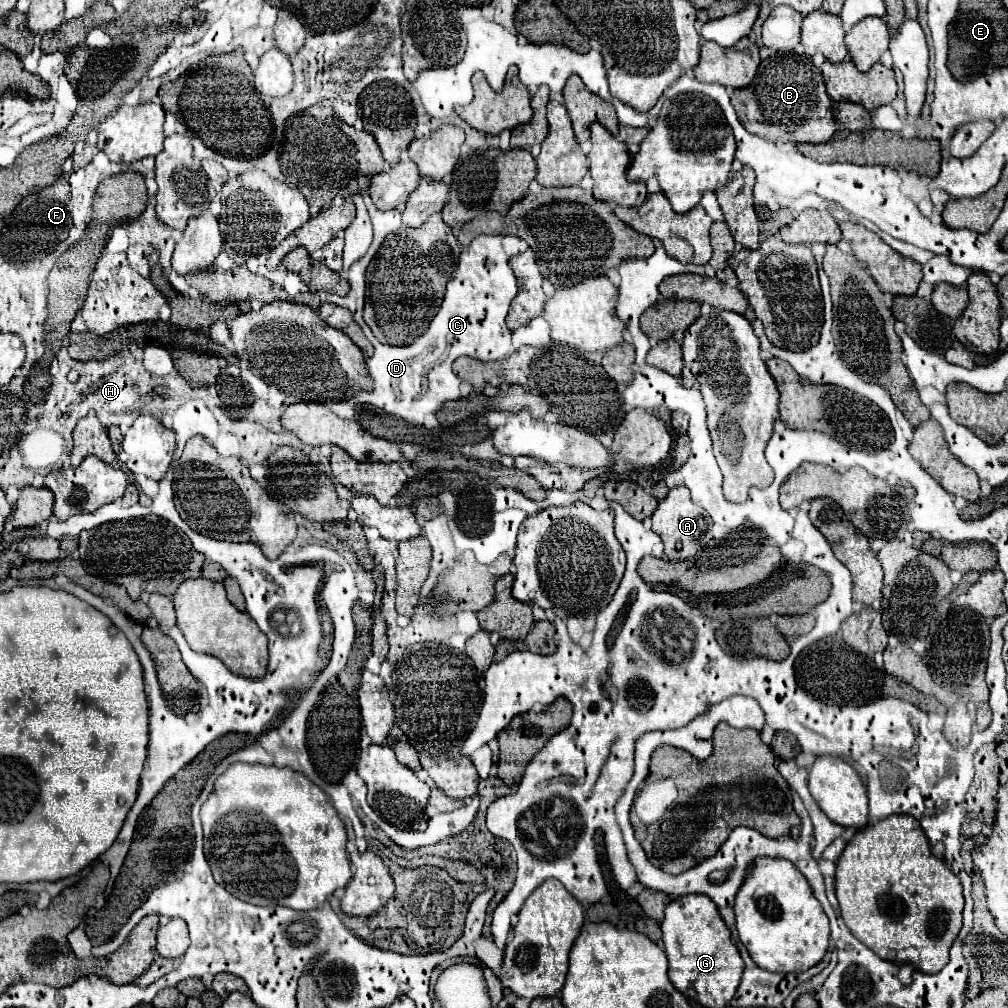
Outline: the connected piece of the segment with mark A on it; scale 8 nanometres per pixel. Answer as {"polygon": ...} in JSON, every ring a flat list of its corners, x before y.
{"polygon":[[684,485,672,487,658,503,658,509,652,515,652,527,662,537,664,555,668,559,694,559,696,553,712,541,712,519,700,505,690,499,690,493]]}

